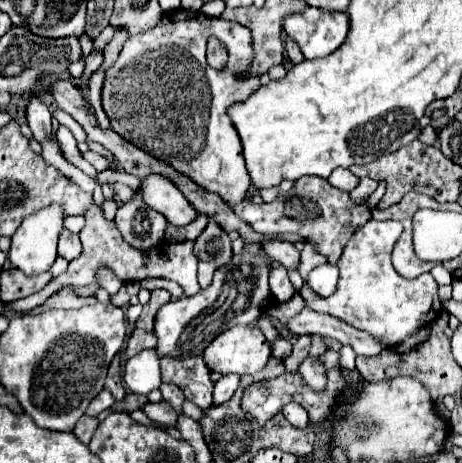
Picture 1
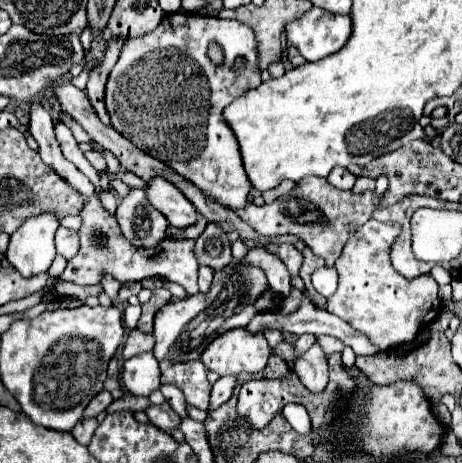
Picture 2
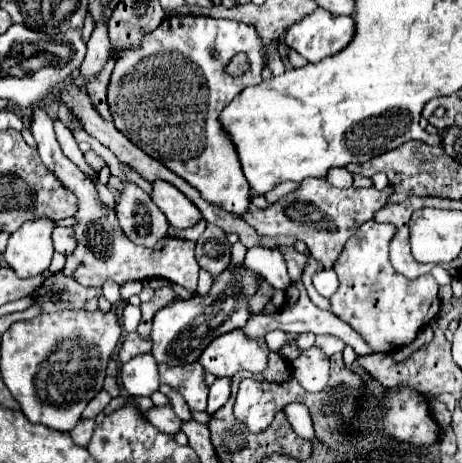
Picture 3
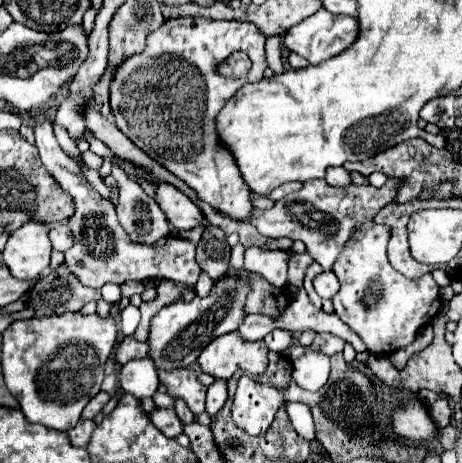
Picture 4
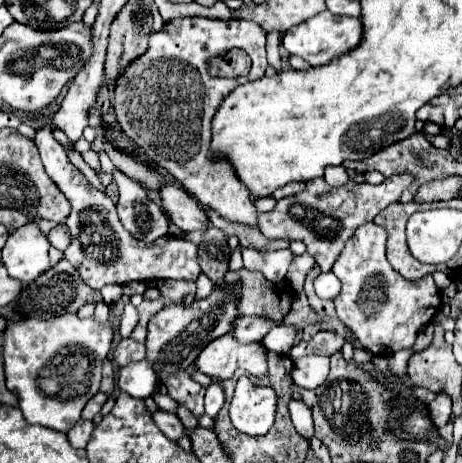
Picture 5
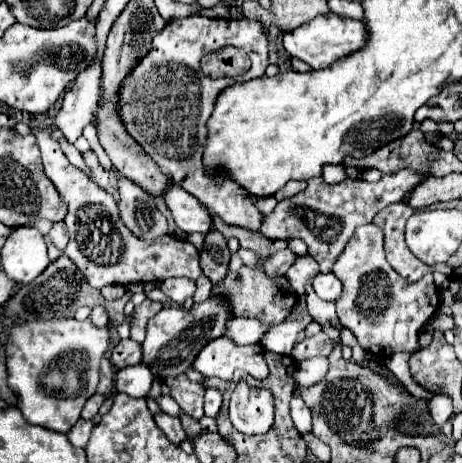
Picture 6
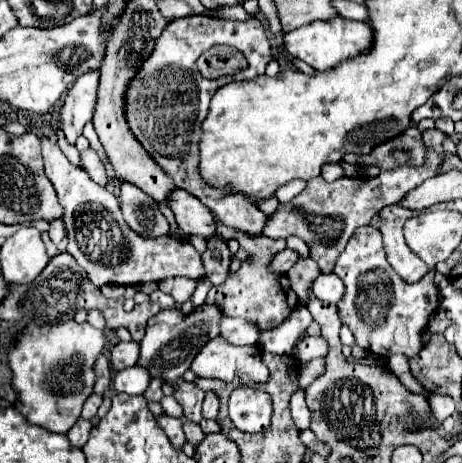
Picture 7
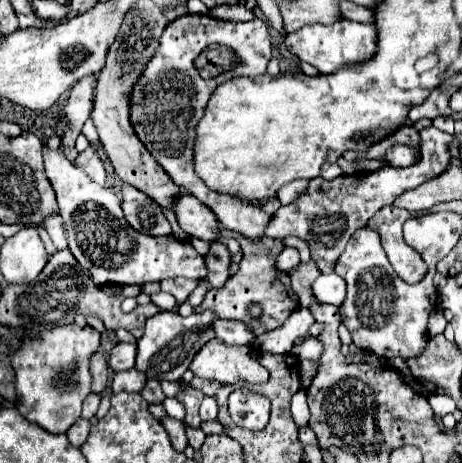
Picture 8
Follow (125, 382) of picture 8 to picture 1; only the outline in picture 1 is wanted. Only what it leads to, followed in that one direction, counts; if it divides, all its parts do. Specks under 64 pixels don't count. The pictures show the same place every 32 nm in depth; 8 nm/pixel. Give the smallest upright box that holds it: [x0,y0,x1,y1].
[124,350,160,396]

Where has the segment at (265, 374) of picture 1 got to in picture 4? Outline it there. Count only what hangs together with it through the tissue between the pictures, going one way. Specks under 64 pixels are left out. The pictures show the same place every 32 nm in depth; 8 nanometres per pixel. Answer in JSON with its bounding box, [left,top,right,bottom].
[252,352,292,388]

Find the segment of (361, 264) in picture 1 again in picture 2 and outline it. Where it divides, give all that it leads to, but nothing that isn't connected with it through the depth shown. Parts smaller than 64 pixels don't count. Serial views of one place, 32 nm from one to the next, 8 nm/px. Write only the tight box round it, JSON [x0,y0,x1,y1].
[304,220,440,350]

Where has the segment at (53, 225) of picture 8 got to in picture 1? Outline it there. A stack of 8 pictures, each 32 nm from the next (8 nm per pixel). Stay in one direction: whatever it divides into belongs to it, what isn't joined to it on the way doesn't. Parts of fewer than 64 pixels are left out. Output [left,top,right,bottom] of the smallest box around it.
[58,230,82,262]

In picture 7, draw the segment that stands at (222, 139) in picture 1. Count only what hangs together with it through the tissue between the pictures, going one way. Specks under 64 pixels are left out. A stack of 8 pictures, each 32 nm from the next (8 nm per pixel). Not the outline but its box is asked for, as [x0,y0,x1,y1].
[124,16,270,236]

